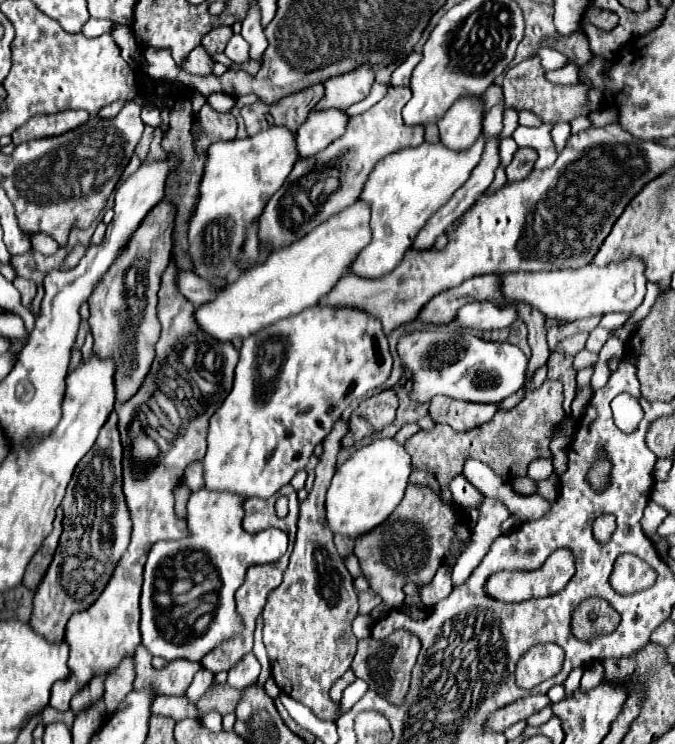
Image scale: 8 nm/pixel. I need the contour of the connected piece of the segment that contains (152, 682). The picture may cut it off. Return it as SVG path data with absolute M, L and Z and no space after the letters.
M140 644L134 654L136 680L134 688L152 686L156 694L164 696L184 696L194 674L200 670L200 664L188 660L168 662L162 670L152 670L153 656Z

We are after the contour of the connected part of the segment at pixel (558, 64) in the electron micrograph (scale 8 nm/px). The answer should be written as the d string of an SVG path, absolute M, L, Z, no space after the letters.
M542 48L538 56L542 58L542 66L544 66L544 70L546 70L546 72L548 72L548 70L562 68L562 66L566 66L566 64L568 64L568 58L566 58L562 52L554 50L554 48Z

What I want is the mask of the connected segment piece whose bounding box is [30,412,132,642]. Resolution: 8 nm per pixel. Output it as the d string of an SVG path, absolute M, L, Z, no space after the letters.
M112 412L100 430L94 448L80 460L62 500L64 532L60 544L34 596L30 626L50 642L62 642L66 622L74 612L86 610L106 588L110 574L130 542L132 522L122 494L122 444L118 418Z

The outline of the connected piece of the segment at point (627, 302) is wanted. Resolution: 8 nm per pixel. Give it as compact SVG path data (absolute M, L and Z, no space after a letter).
M626 258L622 262L608 264L604 268L588 264L576 270L552 270L552 272L508 272L500 274L500 292L508 302L528 304L540 310L546 318L578 320L594 314L608 312L634 312L646 294L644 262L640 258Z

